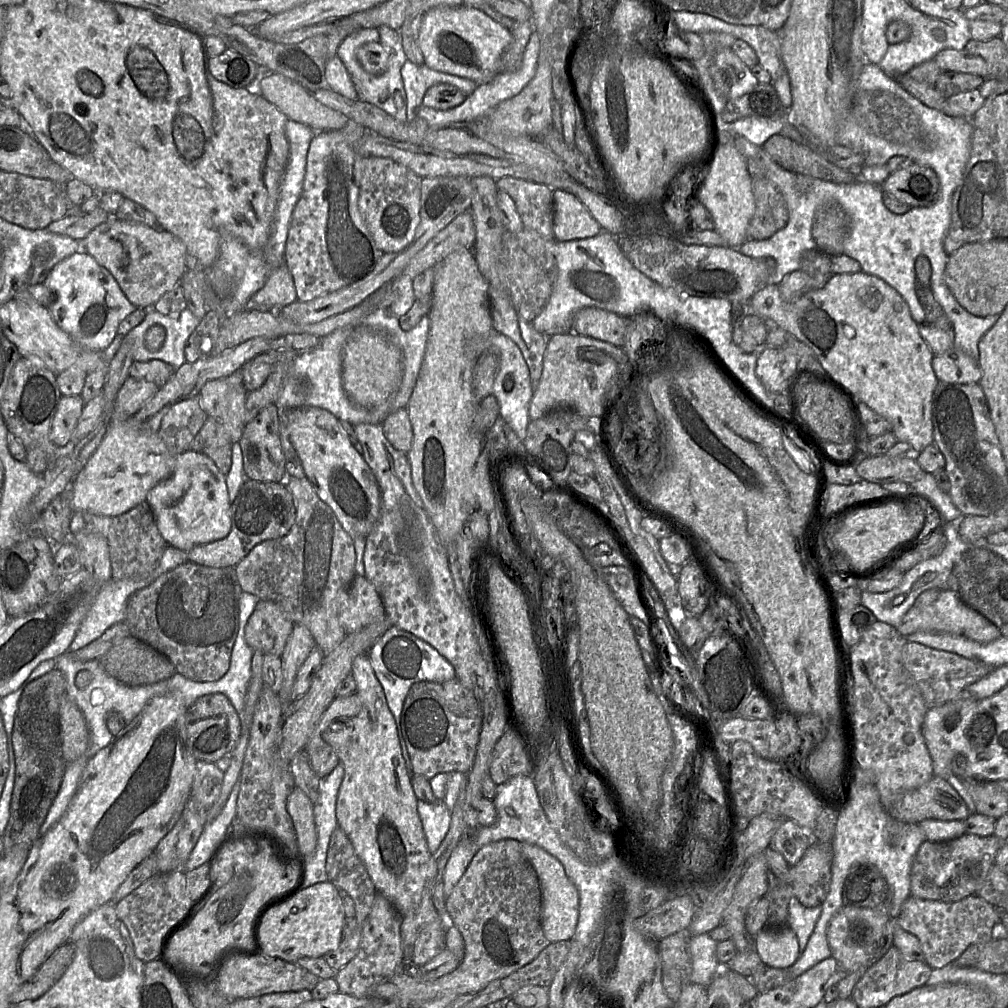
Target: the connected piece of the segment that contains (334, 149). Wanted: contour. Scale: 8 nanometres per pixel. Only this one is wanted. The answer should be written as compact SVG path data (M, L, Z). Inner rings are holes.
M349 120L346 126L340 130L317 132L315 137L311 141L307 155L307 164L305 169L303 188L299 200L297 201L292 213L291 223L284 251L284 264L288 267L293 277L296 295L299 301L310 301L321 295L337 291L365 279L373 271L378 260L384 254L380 249L377 248L359 209L360 191L354 174L355 161L358 157L361 157L357 154L357 142L367 133L370 132L365 127L354 122L353 120Z

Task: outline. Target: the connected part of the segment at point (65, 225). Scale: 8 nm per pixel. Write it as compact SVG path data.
M100 206L86 214L68 213L63 218L50 223L47 229L51 232L69 236L81 243L96 226L105 222L110 215Z

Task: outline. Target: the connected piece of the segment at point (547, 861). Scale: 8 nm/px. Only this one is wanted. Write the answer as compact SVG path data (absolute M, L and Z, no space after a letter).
M521 842L524 855L531 862L539 879L541 889L541 925L549 942L570 940L573 937L579 918L579 892L566 875L562 863L543 848Z

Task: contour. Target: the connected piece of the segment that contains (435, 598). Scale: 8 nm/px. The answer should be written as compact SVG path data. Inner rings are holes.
M361 423L354 426L363 457L376 477L380 488L380 516L365 538L365 578L378 592L391 626L410 632L430 644L455 669L455 678L473 691L472 672L478 663L479 642L471 614L457 594L445 545L438 538L434 526L417 494L412 481L407 453L396 449L384 435L382 424Z

